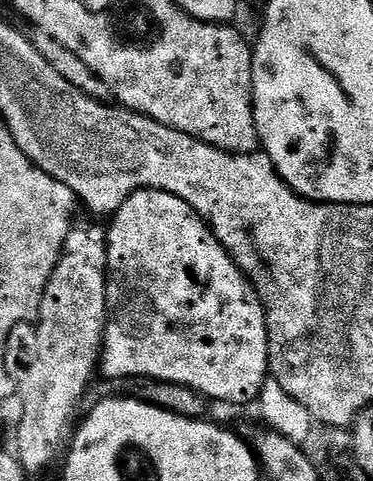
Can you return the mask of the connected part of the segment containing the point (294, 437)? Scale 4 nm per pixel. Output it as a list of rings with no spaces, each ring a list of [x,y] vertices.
[[[123,377],[119,380],[119,394],[125,397],[132,397],[137,401],[147,402],[160,409],[168,410],[170,413],[179,414],[182,417],[201,420],[207,418],[213,424],[230,425],[241,415],[252,421],[262,421],[271,432],[276,432],[292,443],[303,446],[310,429],[314,425],[310,412],[298,403],[284,389],[280,383],[273,378],[267,378],[262,385],[261,391],[256,400],[250,400],[242,406],[226,400],[212,400],[198,394],[194,389],[185,388],[183,385],[168,384],[166,381],[152,380],[148,377]]]

